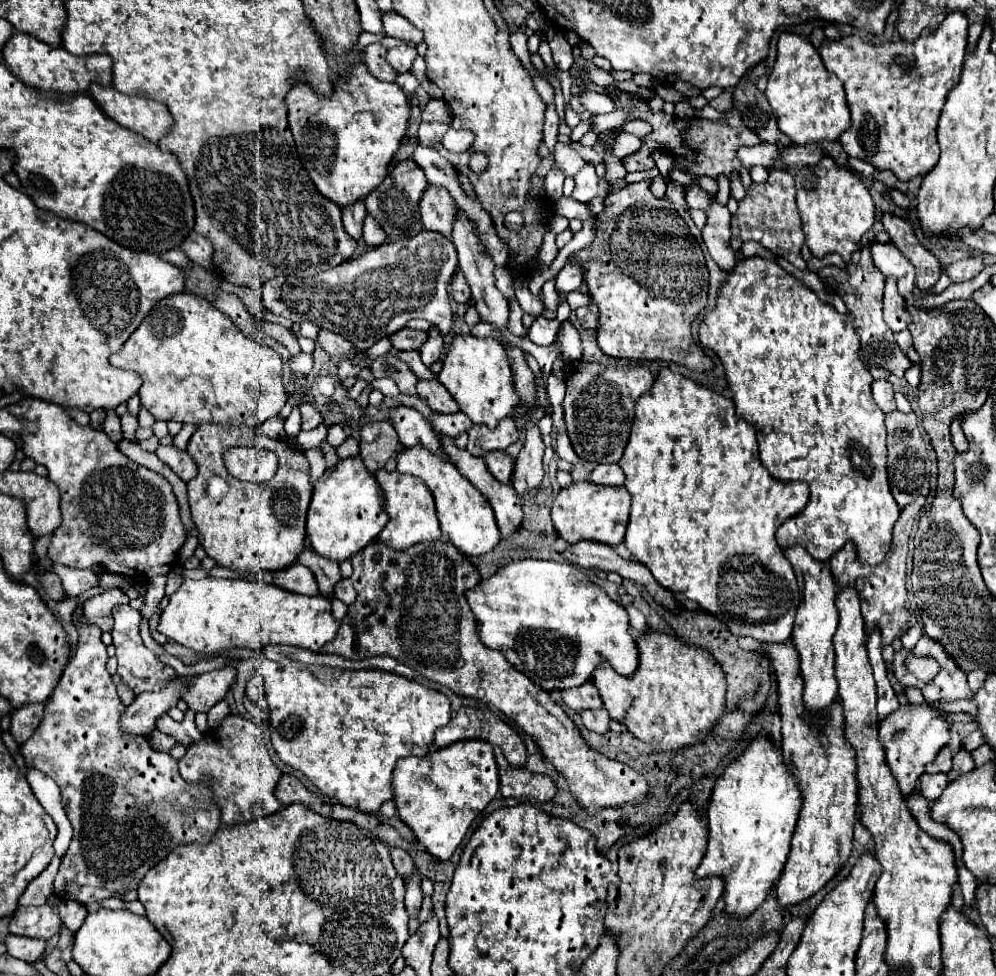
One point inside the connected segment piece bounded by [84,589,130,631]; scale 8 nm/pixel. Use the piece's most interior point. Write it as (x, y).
(98, 610)

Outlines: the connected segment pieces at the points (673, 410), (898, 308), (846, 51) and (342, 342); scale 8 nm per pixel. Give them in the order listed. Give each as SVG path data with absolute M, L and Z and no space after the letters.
M668 367L660 369L658 377L654 379L654 385L636 401L636 415L632 421L630 439L628 439L628 445L626 445L624 455L618 465L622 467L622 471L626 475L624 487L632 495L632 513L630 513L630 523L628 523L624 543L630 549L630 553L652 571L656 581L664 589L670 589L672 593L684 593L686 599L698 603L704 611L718 617L736 635L748 635L748 637L754 637L764 643L784 643L786 639L790 639L792 627L794 627L794 617L796 617L796 605L800 603L800 591L796 585L794 569L792 569L790 561L786 559L782 547L776 543L776 529L782 525L782 521L786 521L788 517L792 517L792 515L800 513L800 509L804 509L804 505L808 503L810 491L808 491L808 483L804 483L804 481L784 483L780 479L774 479L768 473L768 469L762 465L762 461L758 457L756 431L744 419L736 417L732 399L726 399L726 397L718 395L716 391L710 391L680 373L672 373Z
M888 277L886 279L886 291L884 291L884 321L888 323L888 327L898 333L904 331L912 317L910 313L904 309L904 297L896 291L896 279Z
M954 11L954 13L948 13L948 17L936 25L936 27L928 27L922 31L922 35L908 43L908 41L886 41L886 43L880 43L880 45L872 45L872 43L866 43L862 41L858 35L846 35L846 37L840 37L840 39L824 39L824 43L820 45L820 57L824 61L824 67L834 73L842 83L844 83L844 91L846 91L846 101L848 101L848 107L850 107L850 115L852 115L852 125L840 135L840 145L842 149L850 155L850 157L858 157L870 165L874 165L876 169L890 169L900 181L910 181L912 177L916 175L926 175L938 161L938 141L936 141L936 125L938 125L938 117L942 113L942 107L946 103L946 93L958 85L958 79L960 79L960 71L962 71L962 63L964 63L964 55L966 55L966 45L968 45L968 21L966 21L966 15L962 11Z
M320 329L318 337L316 337L316 343L332 357L350 357L354 345L350 341L346 341L344 337L340 337L338 333L332 333L332 331L326 331L326 329Z

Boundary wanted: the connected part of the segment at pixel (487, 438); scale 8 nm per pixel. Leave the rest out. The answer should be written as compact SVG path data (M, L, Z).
M504 417L496 429L488 429L484 425L472 425L468 431L470 439L466 449L472 455L484 455L486 451L506 449L510 443L518 441L518 429L512 417Z

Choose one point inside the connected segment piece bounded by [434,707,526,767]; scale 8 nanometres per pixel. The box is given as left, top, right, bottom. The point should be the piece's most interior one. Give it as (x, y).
(469, 723)

